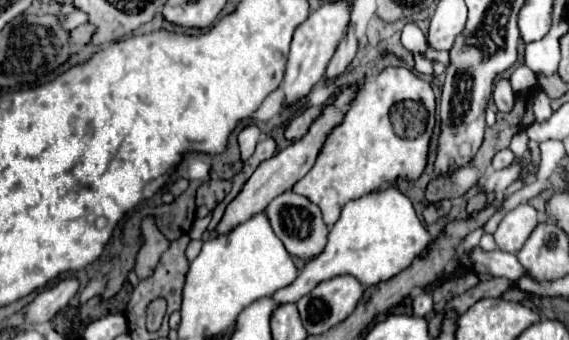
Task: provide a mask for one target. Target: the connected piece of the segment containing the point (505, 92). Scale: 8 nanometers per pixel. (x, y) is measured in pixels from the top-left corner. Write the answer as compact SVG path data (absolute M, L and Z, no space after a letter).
M499 80L499 84L495 86L495 104L499 112L511 112L515 104L515 92L511 90L509 80Z

